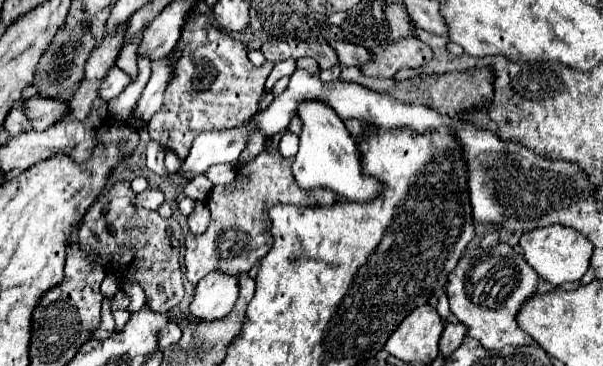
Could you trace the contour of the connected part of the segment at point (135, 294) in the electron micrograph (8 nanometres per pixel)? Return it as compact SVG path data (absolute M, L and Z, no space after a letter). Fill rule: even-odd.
M130 281L126 282L127 283L121 285L121 290L131 299L128 310L130 312L139 311L144 305L146 299L145 293L138 283L132 283Z

